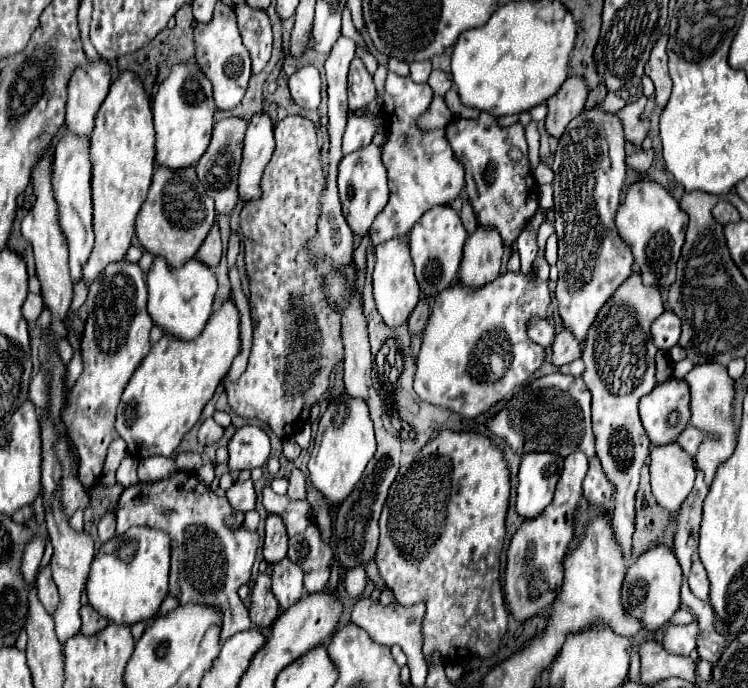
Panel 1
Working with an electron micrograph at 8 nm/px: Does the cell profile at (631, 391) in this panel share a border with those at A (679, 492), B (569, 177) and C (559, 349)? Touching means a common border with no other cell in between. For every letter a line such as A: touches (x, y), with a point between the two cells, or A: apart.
A: touches (649, 454)
B: touches (605, 303)
C: touches (581, 350)

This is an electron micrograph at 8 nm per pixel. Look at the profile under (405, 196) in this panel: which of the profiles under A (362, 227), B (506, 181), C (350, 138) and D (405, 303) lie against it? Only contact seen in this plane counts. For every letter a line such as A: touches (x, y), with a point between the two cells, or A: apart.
A: touches (387, 186)
B: touches (456, 158)
C: touches (384, 118)
D: touches (389, 239)

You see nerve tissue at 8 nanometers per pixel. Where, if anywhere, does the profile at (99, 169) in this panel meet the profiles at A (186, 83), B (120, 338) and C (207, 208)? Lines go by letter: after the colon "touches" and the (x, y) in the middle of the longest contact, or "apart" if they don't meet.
A: touches (154, 131)
B: touches (103, 271)
C: touches (145, 199)

